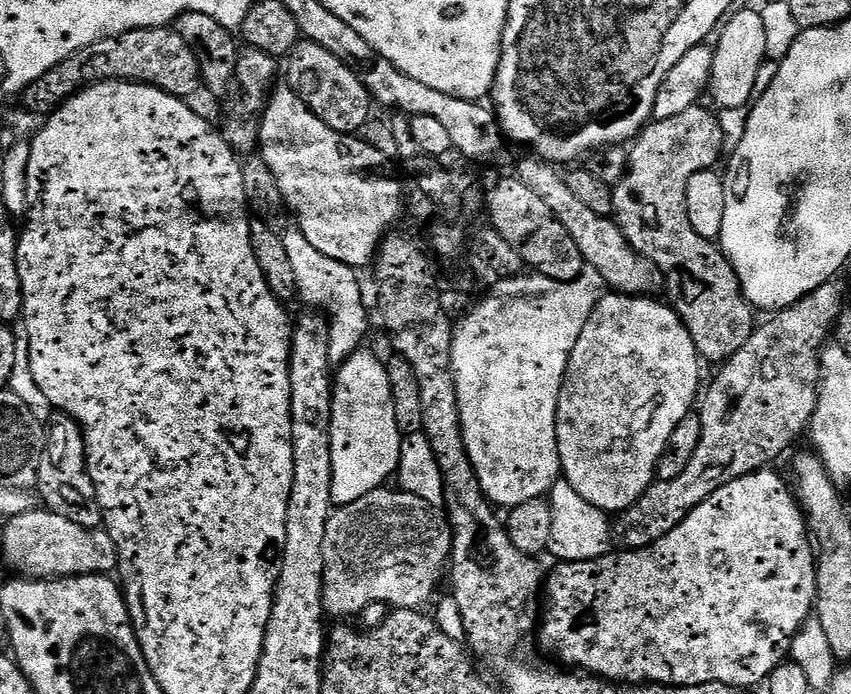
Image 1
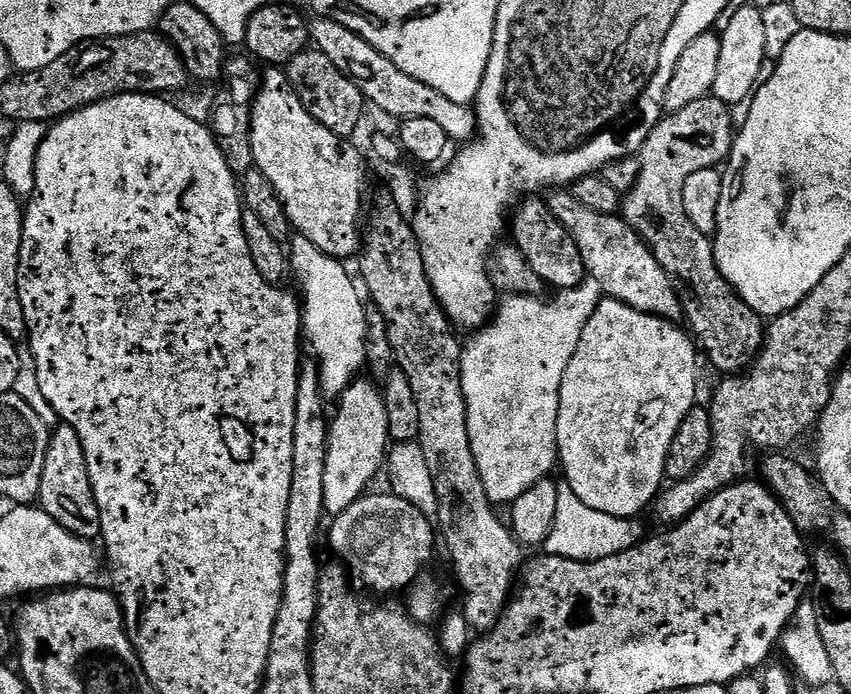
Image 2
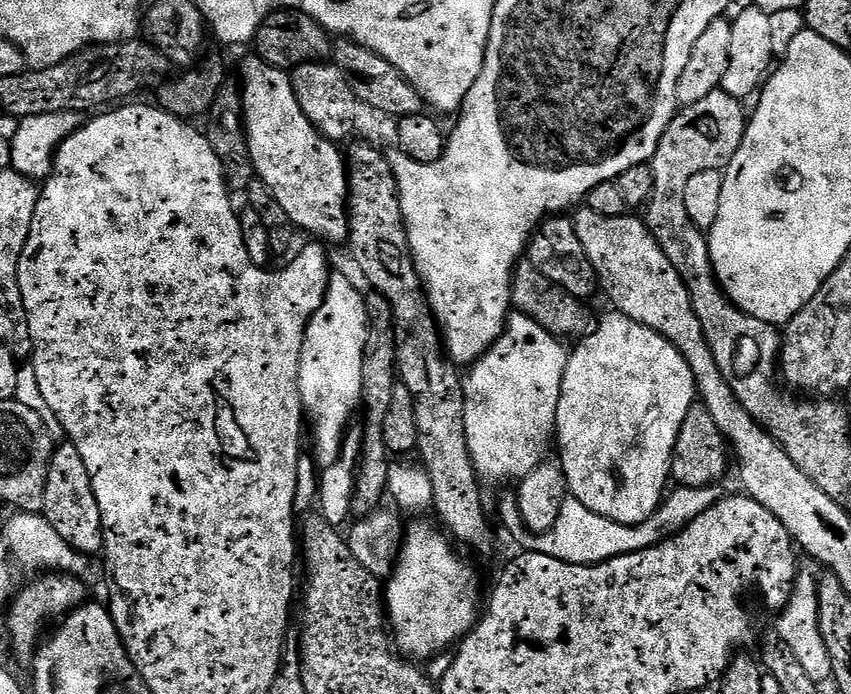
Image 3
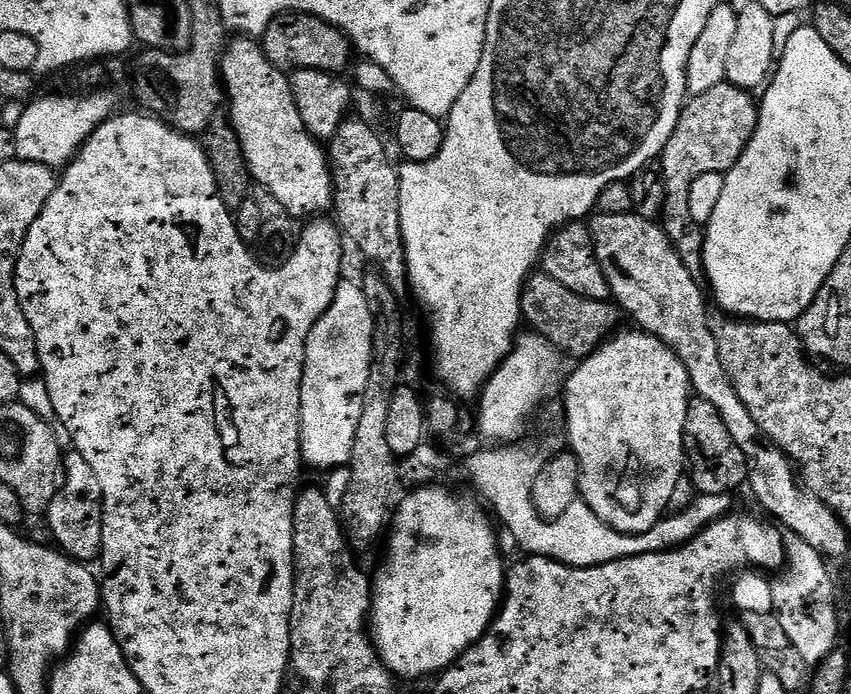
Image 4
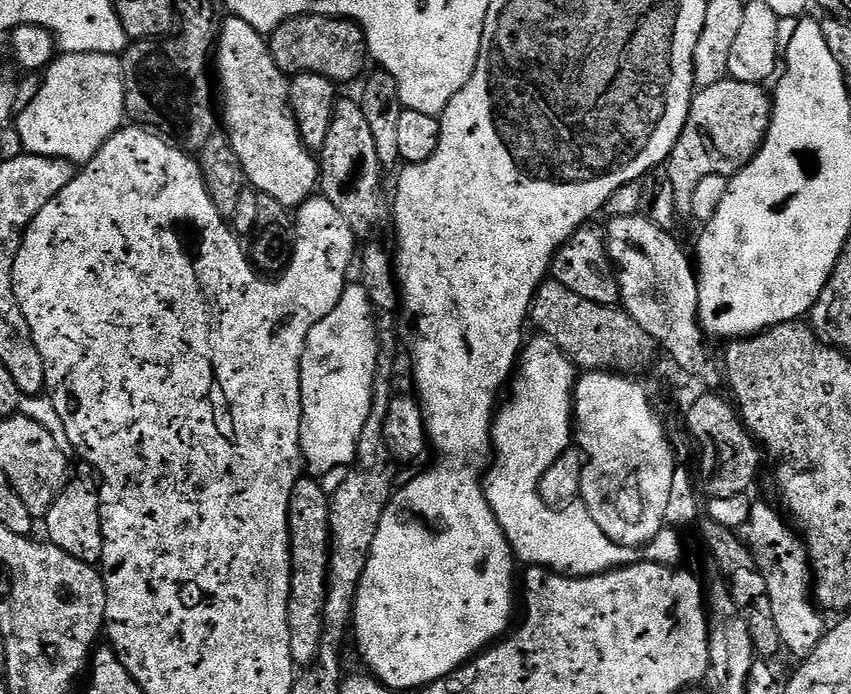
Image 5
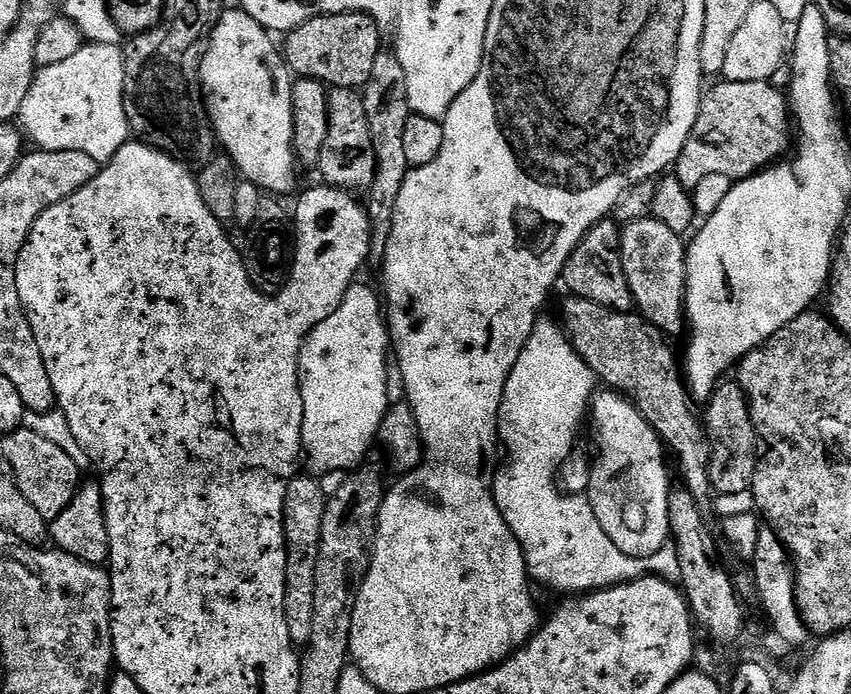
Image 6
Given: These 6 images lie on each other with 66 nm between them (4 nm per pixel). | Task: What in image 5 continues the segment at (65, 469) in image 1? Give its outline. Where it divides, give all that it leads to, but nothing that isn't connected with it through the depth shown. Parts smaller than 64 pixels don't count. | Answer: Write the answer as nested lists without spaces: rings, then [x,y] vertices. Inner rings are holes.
[[[84,462],[79,466],[81,468],[77,472],[75,469],[68,485],[58,494],[54,506],[50,506],[47,516],[43,517],[42,524],[48,527],[47,539],[50,543],[66,550],[66,554],[70,554],[70,558],[78,558],[78,562],[96,566],[102,561],[102,546],[104,545],[102,518],[100,517],[100,477],[96,475],[96,470],[91,464]]]

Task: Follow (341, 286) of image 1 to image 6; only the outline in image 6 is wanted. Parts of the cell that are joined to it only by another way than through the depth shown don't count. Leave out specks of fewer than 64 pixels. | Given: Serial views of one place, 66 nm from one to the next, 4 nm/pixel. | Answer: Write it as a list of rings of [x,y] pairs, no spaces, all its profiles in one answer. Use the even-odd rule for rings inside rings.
[[[361,282],[353,283],[352,287],[348,289],[347,294],[342,298],[342,302],[338,306],[338,310],[334,310],[334,314],[330,314],[330,318],[326,318],[326,322],[322,322],[320,325],[317,326],[314,331],[312,331],[312,335],[308,337],[307,340],[304,341],[304,349],[300,351],[300,393],[302,394],[302,406],[304,407],[304,417],[302,418],[302,438],[304,439],[304,447],[302,449],[303,455],[306,457],[306,460],[309,460],[310,463],[313,464],[314,467],[317,468],[315,471],[317,473],[320,472],[340,472],[339,474],[347,473],[349,470],[355,469],[357,466],[365,463],[366,457],[364,456],[367,454],[368,451],[371,450],[372,444],[374,448],[374,441],[379,437],[380,434],[380,423],[382,422],[382,418],[385,414],[388,413],[388,409],[390,407],[390,399],[388,400],[388,356],[390,360],[390,332],[389,329],[386,327],[386,316],[385,313],[382,311],[382,300],[381,297],[378,295],[377,289],[376,292],[372,288],[367,288],[366,285],[360,284]]]

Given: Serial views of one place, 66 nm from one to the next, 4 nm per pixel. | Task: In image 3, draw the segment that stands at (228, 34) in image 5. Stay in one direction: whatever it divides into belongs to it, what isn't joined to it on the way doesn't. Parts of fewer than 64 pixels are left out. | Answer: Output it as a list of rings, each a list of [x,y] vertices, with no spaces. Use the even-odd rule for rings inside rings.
[[[252,54],[240,68],[238,79],[242,85],[244,97],[244,128],[248,132],[250,158],[256,167],[257,177],[266,182],[266,186],[274,194],[278,206],[286,210],[290,222],[297,229],[309,232],[309,237],[319,238],[329,245],[343,245],[348,239],[348,170],[345,157],[335,143],[320,135],[313,124],[302,114],[302,106],[298,106],[298,98],[294,94],[291,75],[285,69],[275,68]]]

